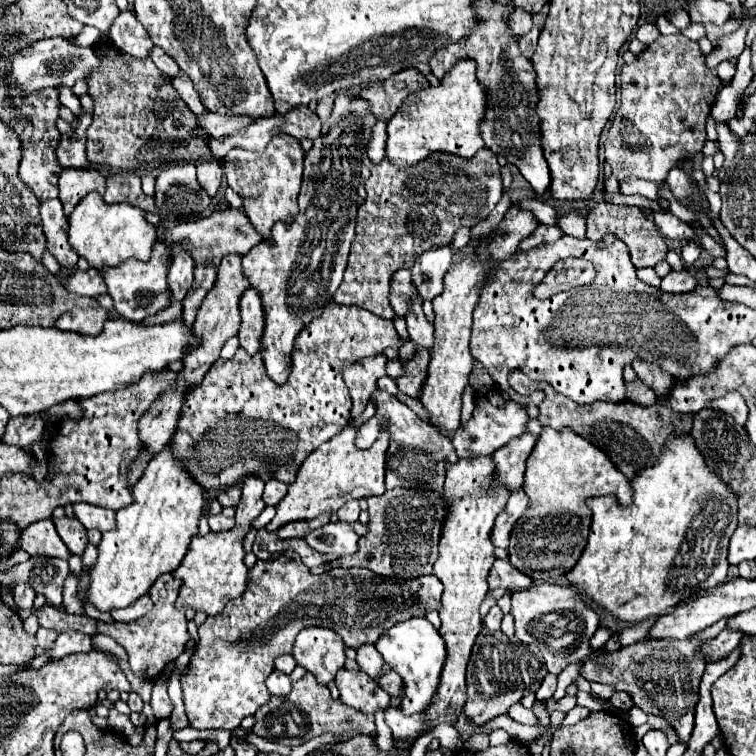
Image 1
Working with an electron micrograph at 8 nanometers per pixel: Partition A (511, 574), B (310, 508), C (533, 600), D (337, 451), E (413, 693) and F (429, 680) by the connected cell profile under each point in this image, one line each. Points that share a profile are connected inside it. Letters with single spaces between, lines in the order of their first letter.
A
B D
C
E F

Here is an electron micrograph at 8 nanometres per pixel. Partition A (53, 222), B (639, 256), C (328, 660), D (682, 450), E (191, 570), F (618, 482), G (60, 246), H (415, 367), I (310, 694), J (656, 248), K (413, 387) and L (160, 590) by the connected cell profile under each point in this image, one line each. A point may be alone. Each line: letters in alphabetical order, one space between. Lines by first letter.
A G
B J
C
D
E
F
H K
I
L

